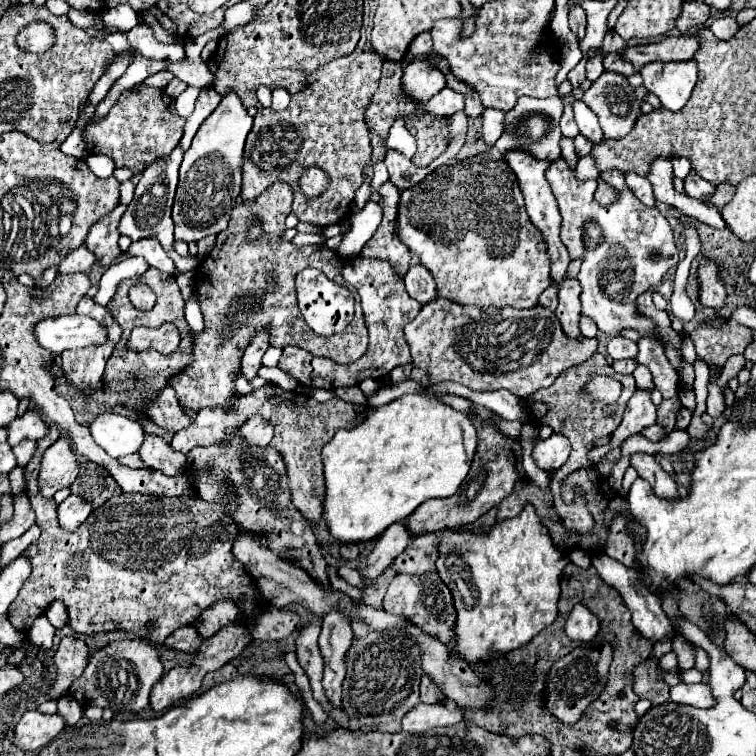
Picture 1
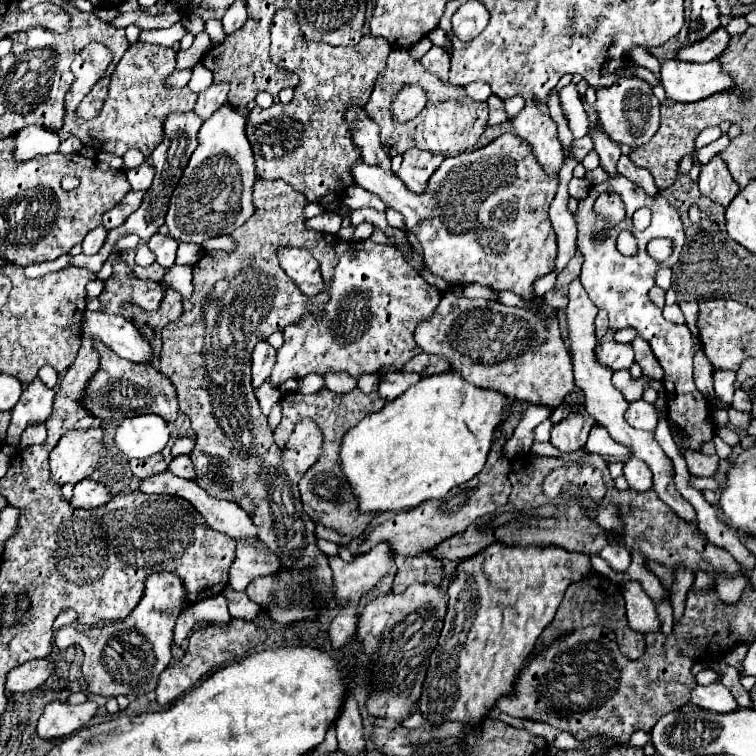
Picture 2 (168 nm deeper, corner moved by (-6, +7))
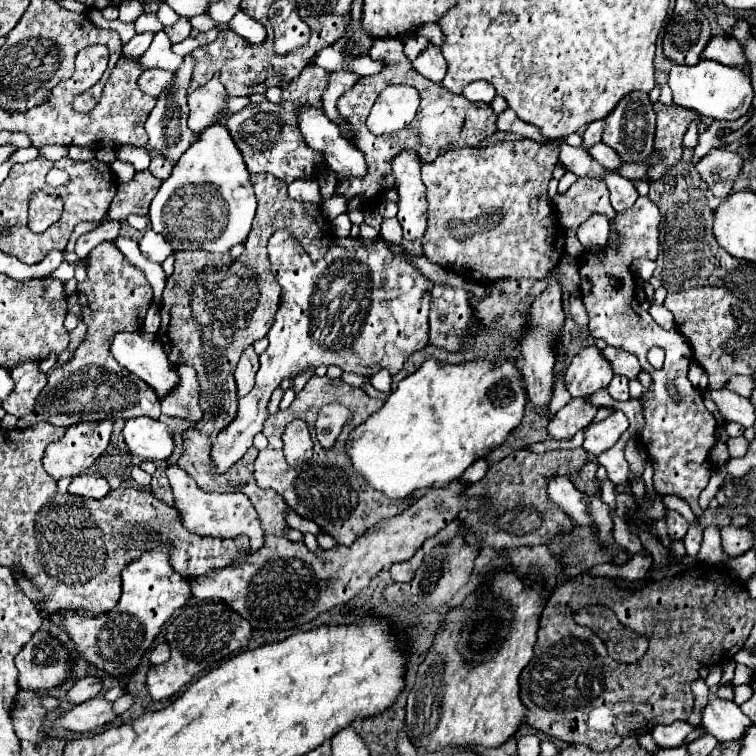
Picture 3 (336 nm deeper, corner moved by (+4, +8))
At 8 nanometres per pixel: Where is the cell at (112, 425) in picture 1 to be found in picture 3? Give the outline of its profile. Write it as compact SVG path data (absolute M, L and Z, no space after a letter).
M135 417L123 427L123 437L135 457L165 461L173 455L175 443L169 427L157 419Z

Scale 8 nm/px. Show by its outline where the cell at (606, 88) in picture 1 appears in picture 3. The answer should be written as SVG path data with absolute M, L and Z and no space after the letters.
M633 91L625 95L619 105L605 117L605 133L603 133L603 143L613 147L621 161L625 163L637 163L645 161L653 153L653 137L655 137L655 113L649 101L647 93Z

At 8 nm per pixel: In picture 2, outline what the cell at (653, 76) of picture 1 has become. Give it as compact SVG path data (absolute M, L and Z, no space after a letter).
M663 60L661 62L661 86L667 98L675 102L697 102L711 94L733 88L731 76L719 70L719 62L711 60L707 64Z

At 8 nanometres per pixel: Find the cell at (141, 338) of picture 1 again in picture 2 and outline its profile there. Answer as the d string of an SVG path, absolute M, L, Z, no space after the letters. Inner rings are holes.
M257 180L253 186L253 206L255 212L243 224L233 232L233 240L237 248L233 252L225 250L211 250L207 252L195 266L193 266L193 286L195 292L189 300L183 300L183 314L175 322L167 324L161 332L163 338L163 350L159 358L159 370L169 376L169 380L177 388L179 408L183 414L189 416L191 426L195 430L195 448L191 452L191 460L197 474L197 484L211 496L221 500L239 502L243 496L247 496L255 510L251 514L251 520L257 528L257 536L261 542L271 548L281 560L285 568L299 570L311 574L311 584L315 588L315 618L321 620L331 608L333 600L333 580L331 580L331 568L327 562L327 556L317 546L315 536L315 522L303 514L303 504L299 498L299 480L307 472L309 466L319 458L321 454L321 430L311 419L299 422L291 434L284 448L279 448L273 440L273 432L267 426L267 420L259 408L257 398L253 396L251 386L251 368L249 368L249 356L259 340L267 340L273 332L283 330L287 324L297 324L303 316L309 314L323 314L325 304L329 302L327 288L331 282L331 276L337 266L337 236L325 234L317 230L307 230L303 220L303 208L307 200L303 192L295 192L291 184L285 180ZM281 246L291 248L307 248L319 264L323 264L323 278L325 278L325 291L317 296L305 296L301 290L289 280L289 276L279 266L277 250ZM221 282L227 286L223 298L221 298Z

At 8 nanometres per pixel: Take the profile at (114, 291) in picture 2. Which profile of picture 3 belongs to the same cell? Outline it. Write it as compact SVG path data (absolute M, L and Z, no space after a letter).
M111 241L101 243L87 255L87 277L83 283L77 283L77 299L83 309L83 323L87 325L85 341L65 365L55 367L49 373L49 381L37 397L35 411L21 417L17 427L27 429L39 421L47 421L57 427L69 427L79 421L111 417L133 419L139 415L159 419L159 397L145 381L123 369L109 351L109 343L113 341L115 333L135 332L142 328L145 313L153 299L153 289L145 273L131 265Z

